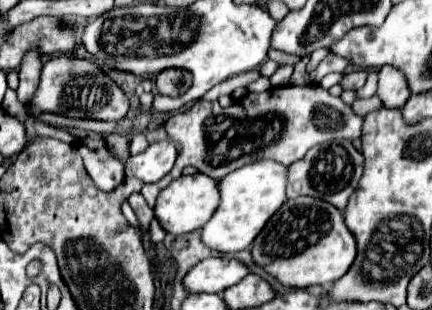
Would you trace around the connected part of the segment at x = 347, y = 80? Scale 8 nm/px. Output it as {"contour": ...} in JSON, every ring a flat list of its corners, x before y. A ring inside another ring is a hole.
{"contour":[[359,69,359,71,351,71,351,73,347,73,347,75,343,77,341,85,343,85,345,89,361,89,361,87,365,85,365,79,367,79,367,71]]}

